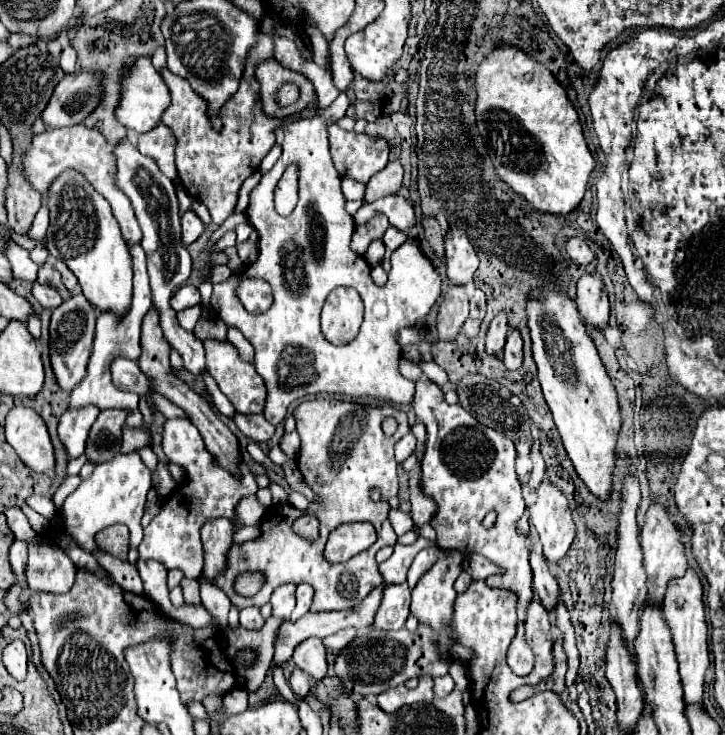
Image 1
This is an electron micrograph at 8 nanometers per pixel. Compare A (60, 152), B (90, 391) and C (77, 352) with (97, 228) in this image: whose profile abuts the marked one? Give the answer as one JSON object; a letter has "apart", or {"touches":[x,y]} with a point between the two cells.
{"A":{"touches":[98,192]},"B":{"touches":[131,292]},"C":{"touches":[89,301]}}

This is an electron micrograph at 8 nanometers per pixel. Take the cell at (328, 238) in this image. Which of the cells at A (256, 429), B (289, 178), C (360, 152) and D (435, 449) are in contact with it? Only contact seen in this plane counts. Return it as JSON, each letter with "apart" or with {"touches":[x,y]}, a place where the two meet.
{"A":{"touches":[268,420]},"B":{"touches":[297,191]},"C":{"touches":[330,151]},"D":{"touches":[414,392]}}

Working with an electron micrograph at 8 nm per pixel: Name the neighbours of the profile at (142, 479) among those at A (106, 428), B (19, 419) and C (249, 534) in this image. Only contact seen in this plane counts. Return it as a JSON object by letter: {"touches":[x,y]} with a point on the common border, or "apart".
{"A":{"touches":[108,459]},"B":"apart","C":"apart"}

